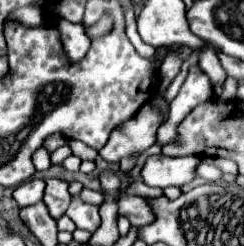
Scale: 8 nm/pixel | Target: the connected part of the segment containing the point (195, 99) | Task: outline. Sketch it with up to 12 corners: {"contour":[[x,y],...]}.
{"contour":[[191,66],[169,104],[167,122],[157,140],[167,144],[195,106],[213,96],[213,86],[199,66]]}

